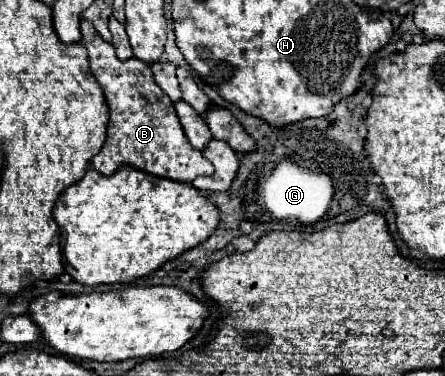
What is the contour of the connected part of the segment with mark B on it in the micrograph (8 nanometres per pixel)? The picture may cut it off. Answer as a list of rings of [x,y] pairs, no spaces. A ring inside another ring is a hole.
[[[82,20],[82,44],[88,50],[90,70],[102,86],[106,104],[110,108],[108,138],[100,154],[94,156],[92,166],[104,176],[114,174],[120,166],[132,166],[146,174],[176,182],[192,182],[196,176],[210,176],[214,166],[200,150],[190,146],[174,112],[174,104],[154,82],[150,66],[138,58],[130,58],[126,62],[118,60],[114,46],[104,42],[92,22],[86,20]]]

